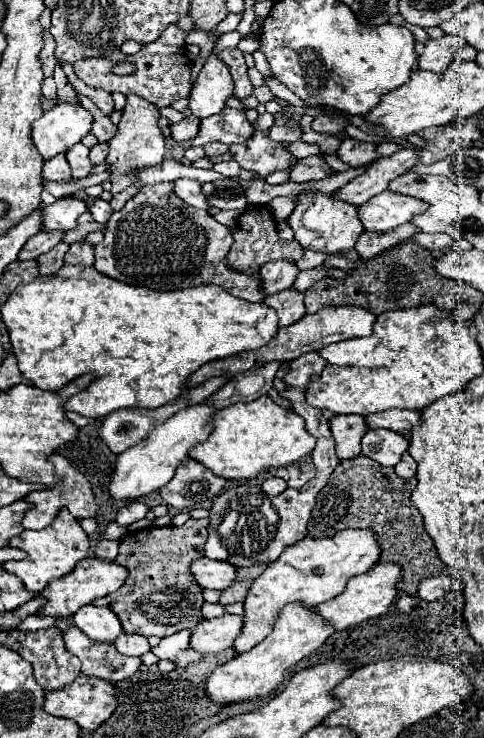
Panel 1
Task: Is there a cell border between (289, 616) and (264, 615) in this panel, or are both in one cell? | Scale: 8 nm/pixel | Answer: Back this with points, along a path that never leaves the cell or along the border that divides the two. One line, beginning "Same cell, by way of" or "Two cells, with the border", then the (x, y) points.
Two cells, with the border (248, 651), (253, 649), (271, 633), (275, 616), (278, 616), (278, 613), (286, 605), (302, 604), (304, 607), (313, 608)

